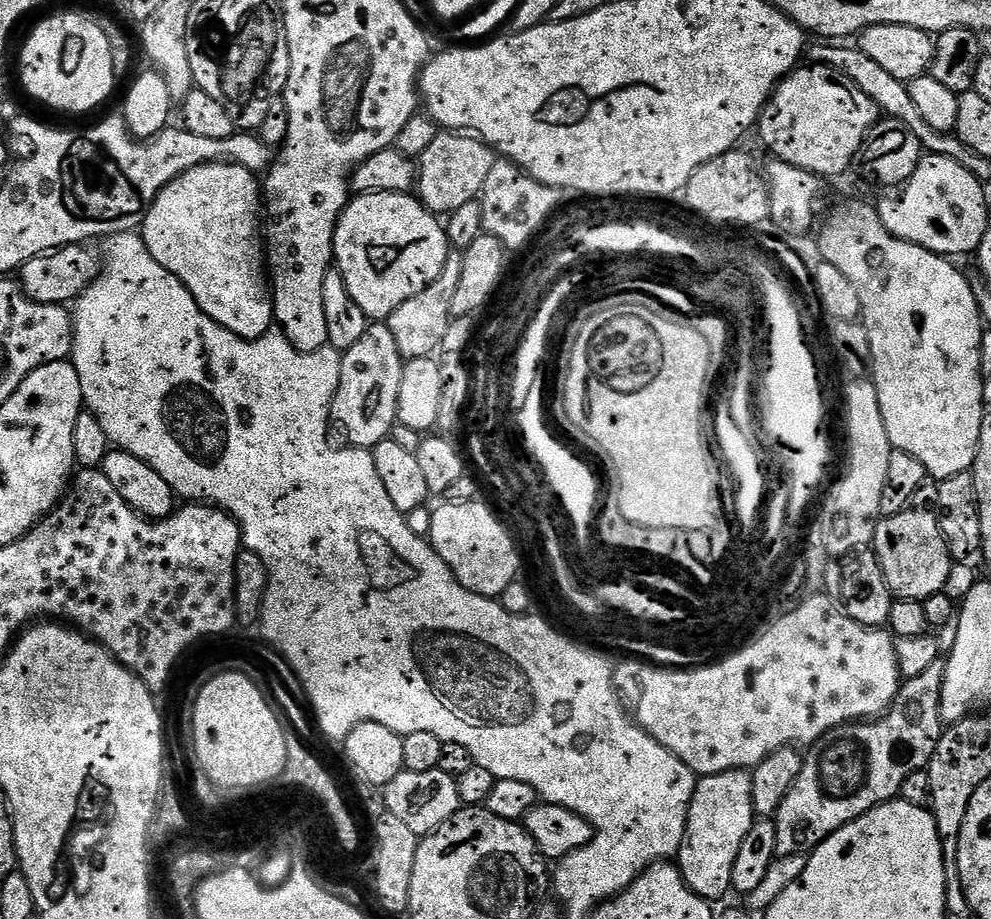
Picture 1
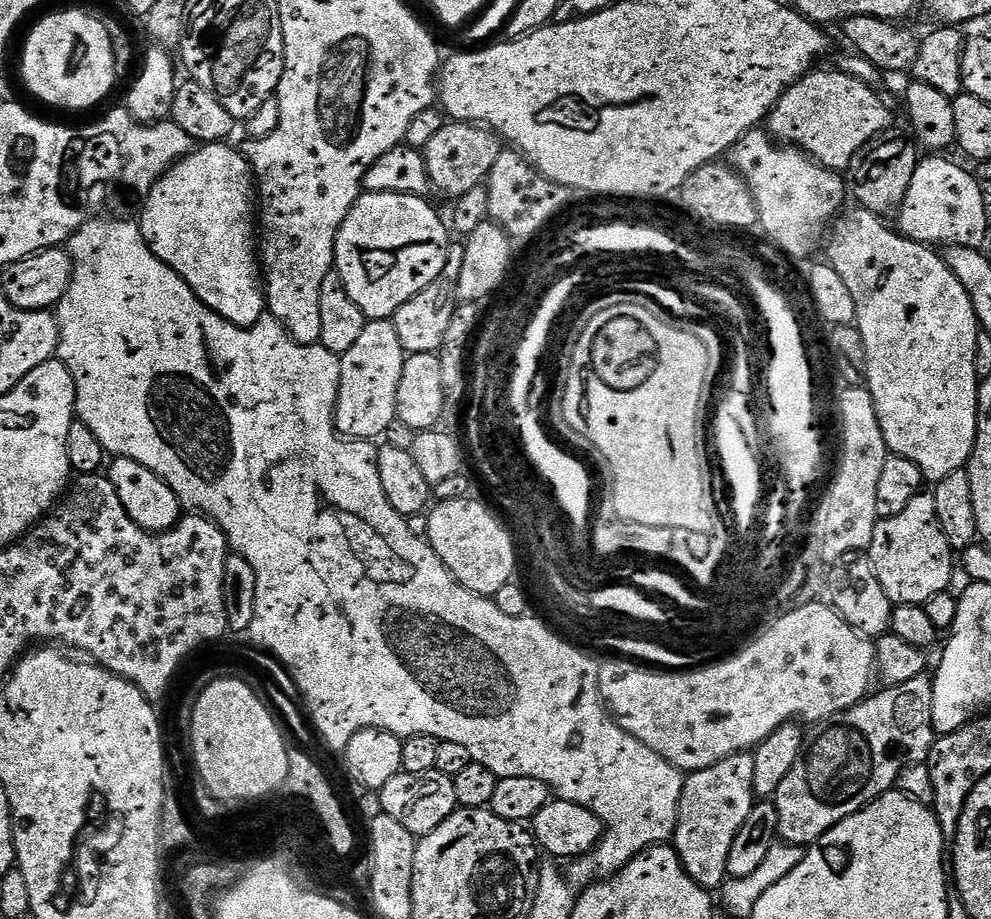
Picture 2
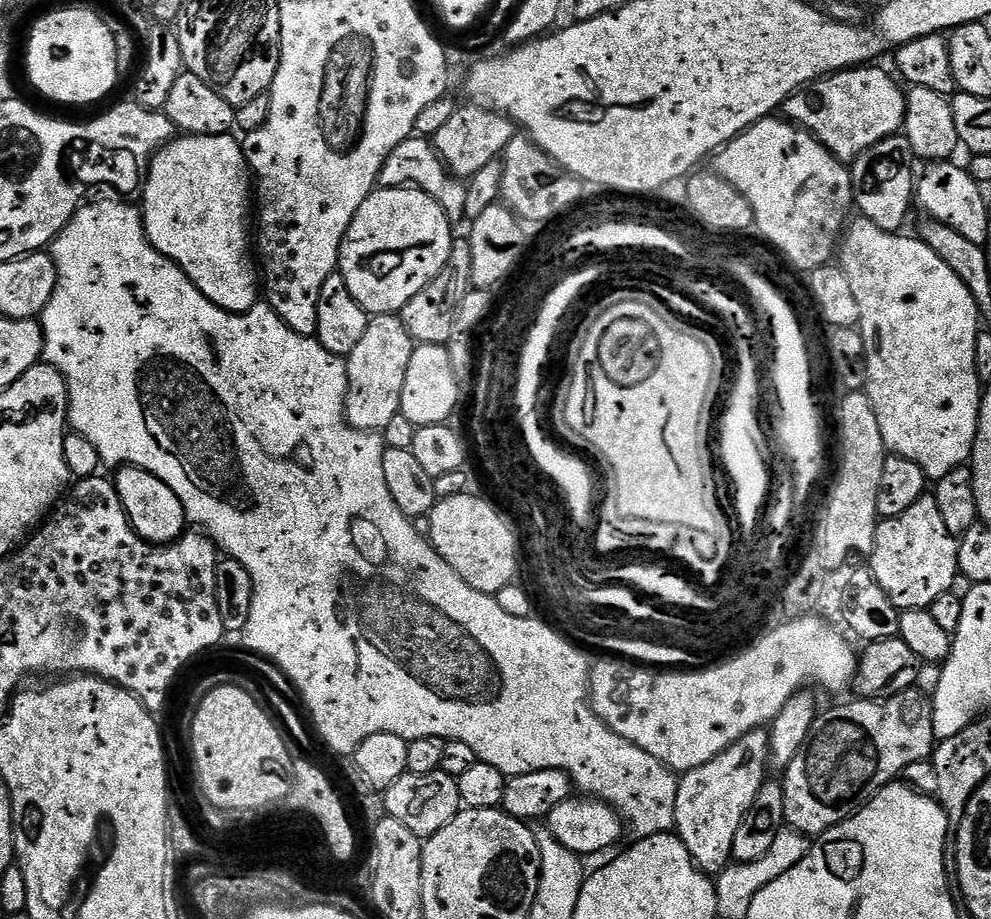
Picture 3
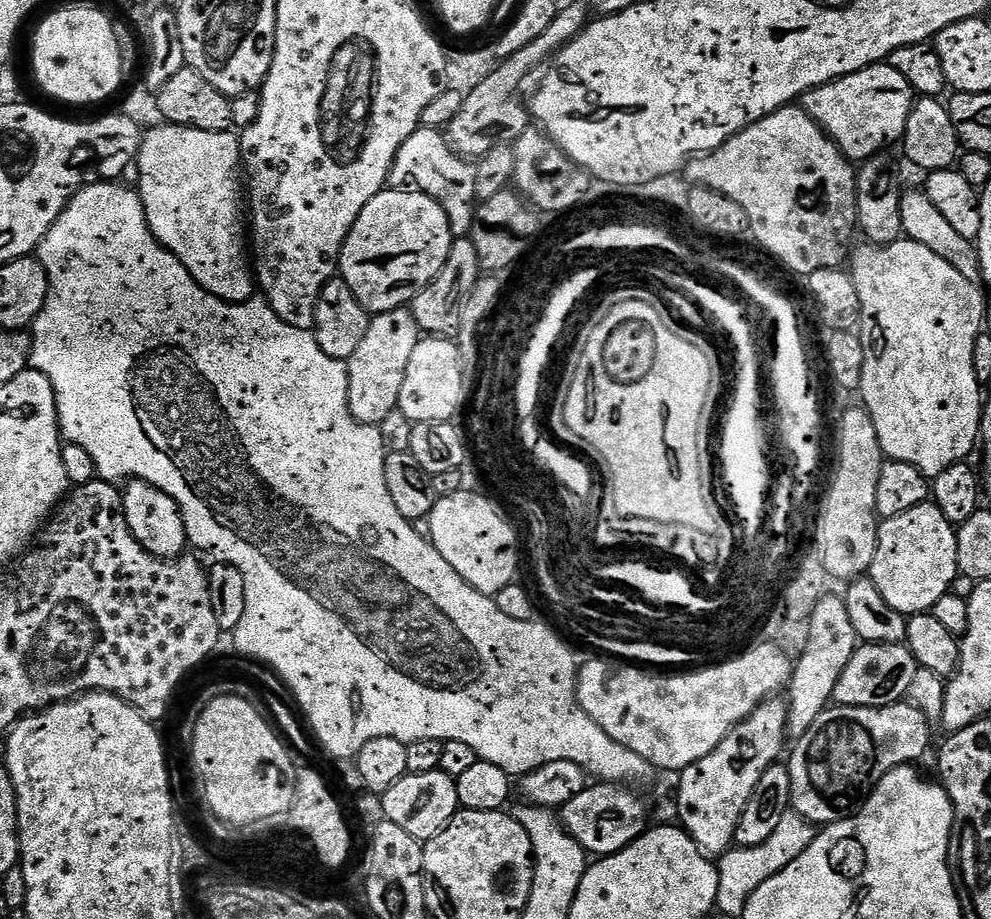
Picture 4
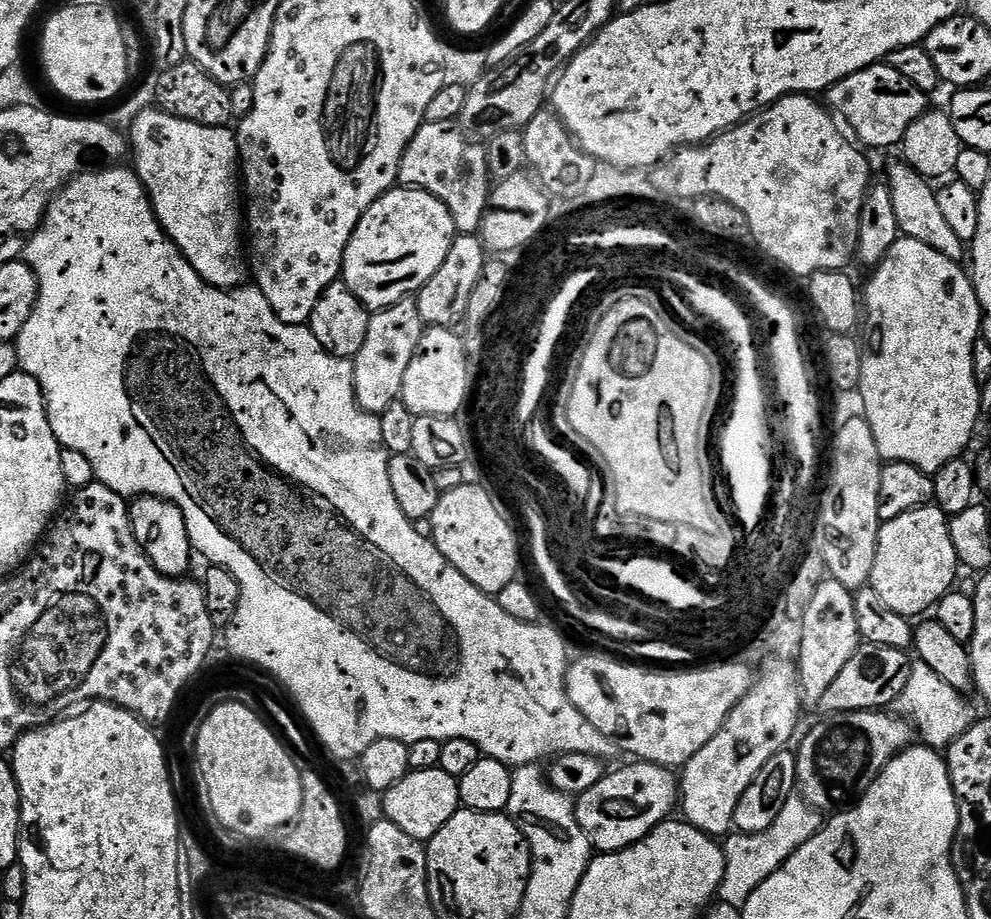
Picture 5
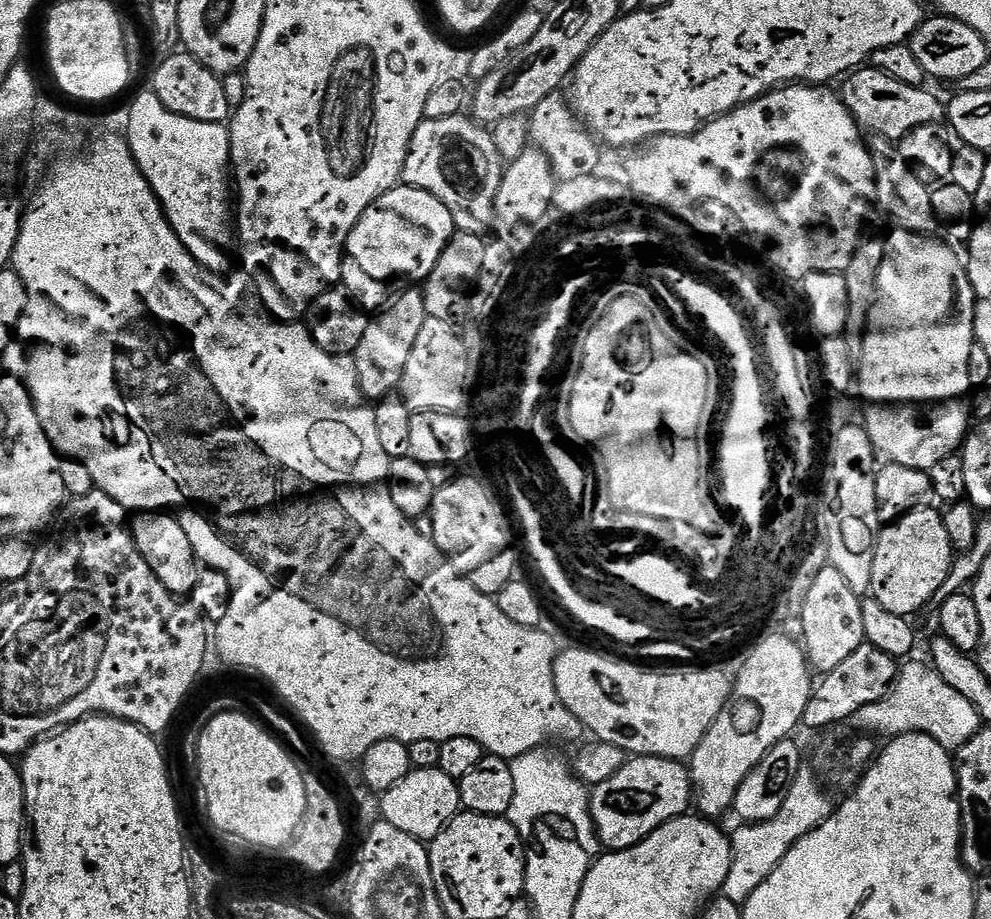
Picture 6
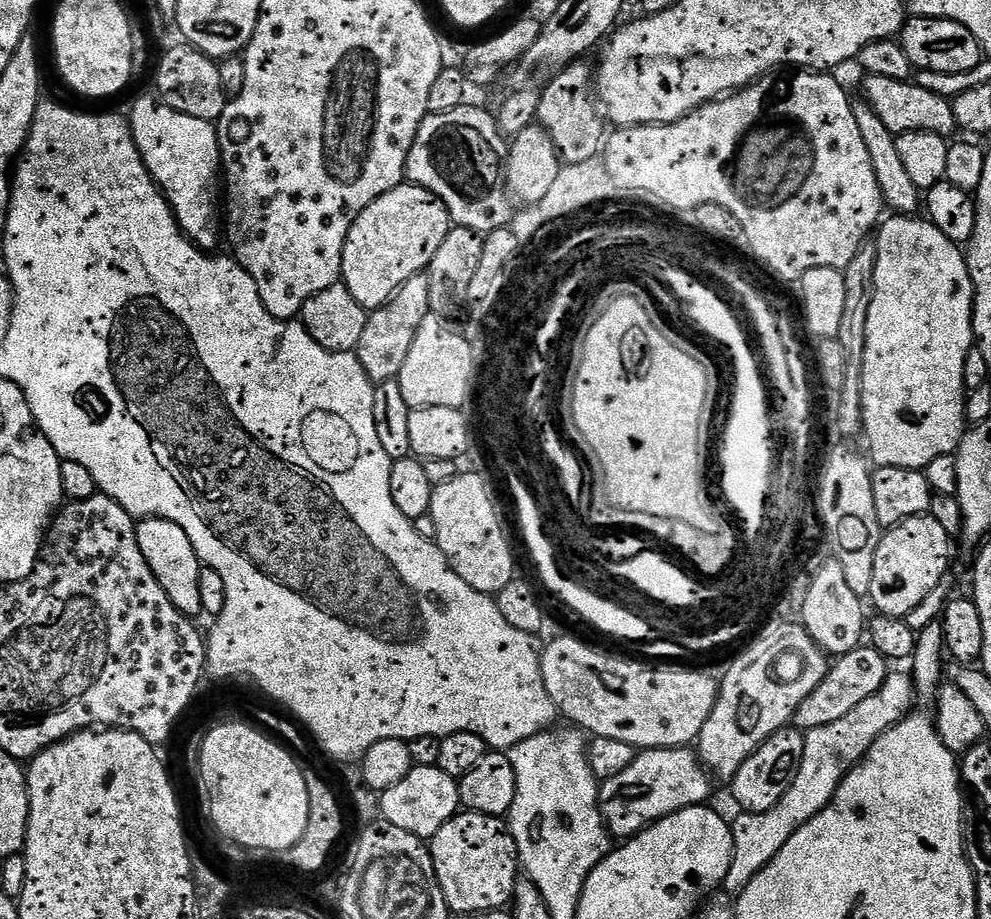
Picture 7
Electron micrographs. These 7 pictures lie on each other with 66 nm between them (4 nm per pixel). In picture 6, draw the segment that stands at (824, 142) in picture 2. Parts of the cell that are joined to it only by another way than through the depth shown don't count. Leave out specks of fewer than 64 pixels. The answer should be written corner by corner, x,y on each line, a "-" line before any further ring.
861,66
851,76
852,80
843,81
842,99
865,133
899,142
903,136
910,134
910,130
918,130
918,126
940,124
945,119
945,101
928,92
927,87
906,86
906,82
898,82
898,78
890,78
890,74
882,74
882,70
871,66

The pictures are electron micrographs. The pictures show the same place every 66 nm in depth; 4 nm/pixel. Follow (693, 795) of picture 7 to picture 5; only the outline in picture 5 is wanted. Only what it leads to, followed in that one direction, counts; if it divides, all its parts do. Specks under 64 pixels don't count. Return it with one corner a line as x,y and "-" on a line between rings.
628,762
617,772
609,771
588,792
575,797
578,826
590,838
597,853
617,852
634,846
646,834
653,832
663,820
673,815
672,807
678,804
678,776
673,769
657,764

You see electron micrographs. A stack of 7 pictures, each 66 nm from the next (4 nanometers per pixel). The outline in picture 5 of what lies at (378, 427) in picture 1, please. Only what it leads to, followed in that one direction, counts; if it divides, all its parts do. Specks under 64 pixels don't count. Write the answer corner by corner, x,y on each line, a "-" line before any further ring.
415,299
399,300
394,306
371,313
366,342
362,342
362,350
354,357
354,394
363,412
381,414
391,403
400,400
406,366
410,366
410,358
414,358
424,331
426,326
422,314
418,314

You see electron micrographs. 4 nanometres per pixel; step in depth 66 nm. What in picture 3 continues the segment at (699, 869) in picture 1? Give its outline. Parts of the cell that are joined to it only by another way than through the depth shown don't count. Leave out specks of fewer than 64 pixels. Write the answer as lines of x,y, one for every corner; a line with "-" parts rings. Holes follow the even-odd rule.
757,730
738,738
718,758
683,773
676,786
675,835
690,850
690,858
698,868
709,874
719,874
728,867
734,850
734,834
742,826
742,818
754,806
758,790
770,772
768,735
-
768,772
768,773
767,773

